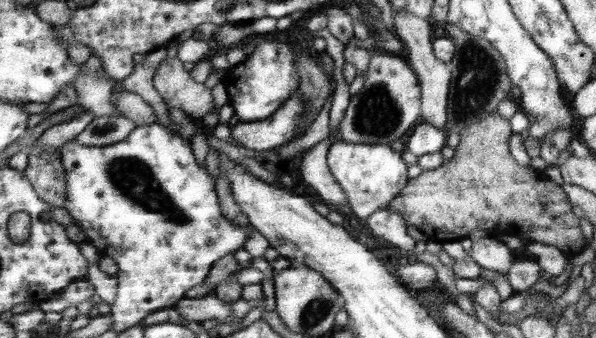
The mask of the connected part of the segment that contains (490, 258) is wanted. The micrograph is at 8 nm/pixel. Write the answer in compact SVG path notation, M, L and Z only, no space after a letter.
M495 234L472 243L470 256L482 269L496 270L504 273L510 268L512 261L516 259L513 249L500 242Z

